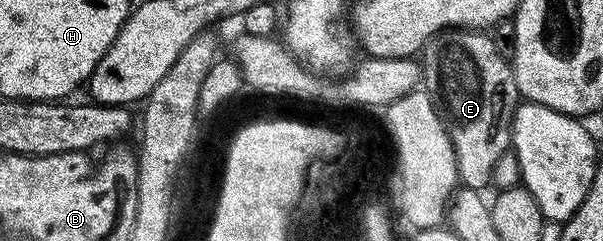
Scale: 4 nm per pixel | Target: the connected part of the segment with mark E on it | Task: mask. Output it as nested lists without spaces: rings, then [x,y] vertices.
[[[458,28],[440,30],[422,48],[421,82],[431,95],[431,103],[435,105],[453,144],[460,183],[469,190],[486,191],[491,186],[497,160],[511,146],[511,118],[515,115],[517,99],[520,97],[512,63],[497,50],[490,33]]]

